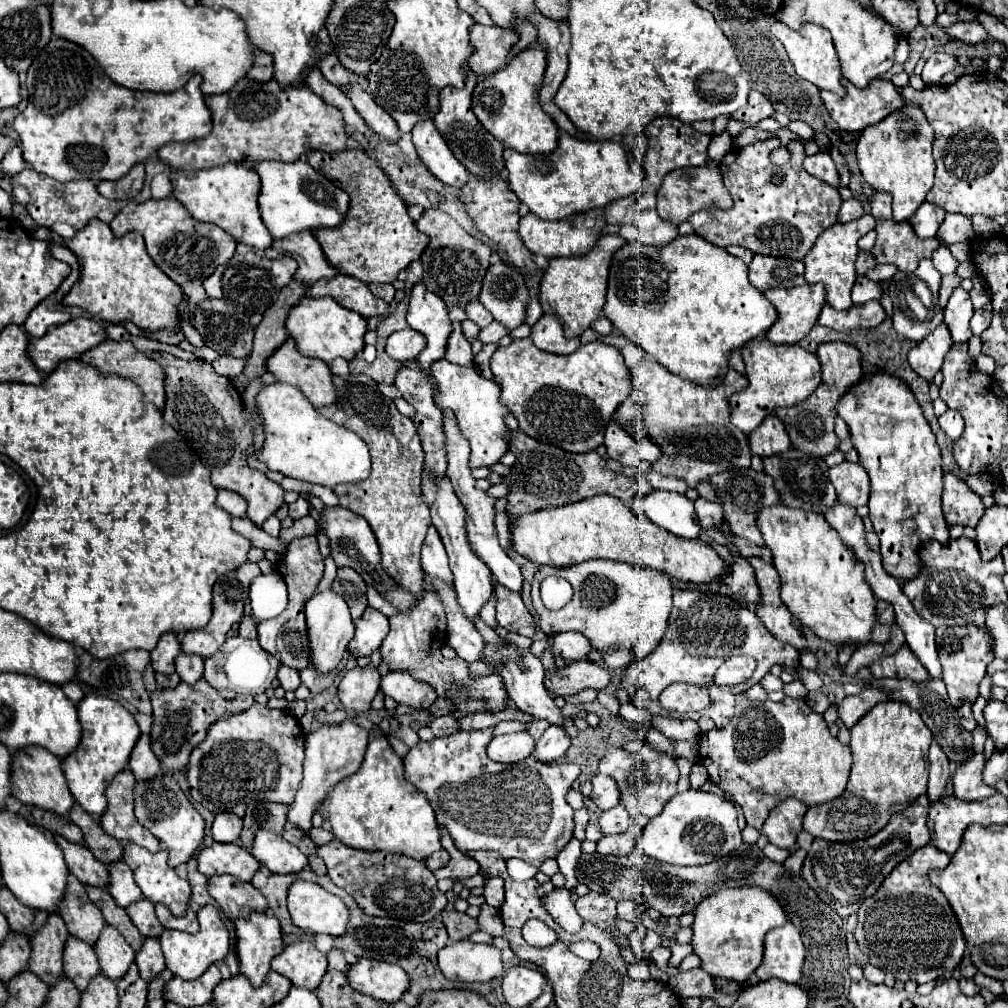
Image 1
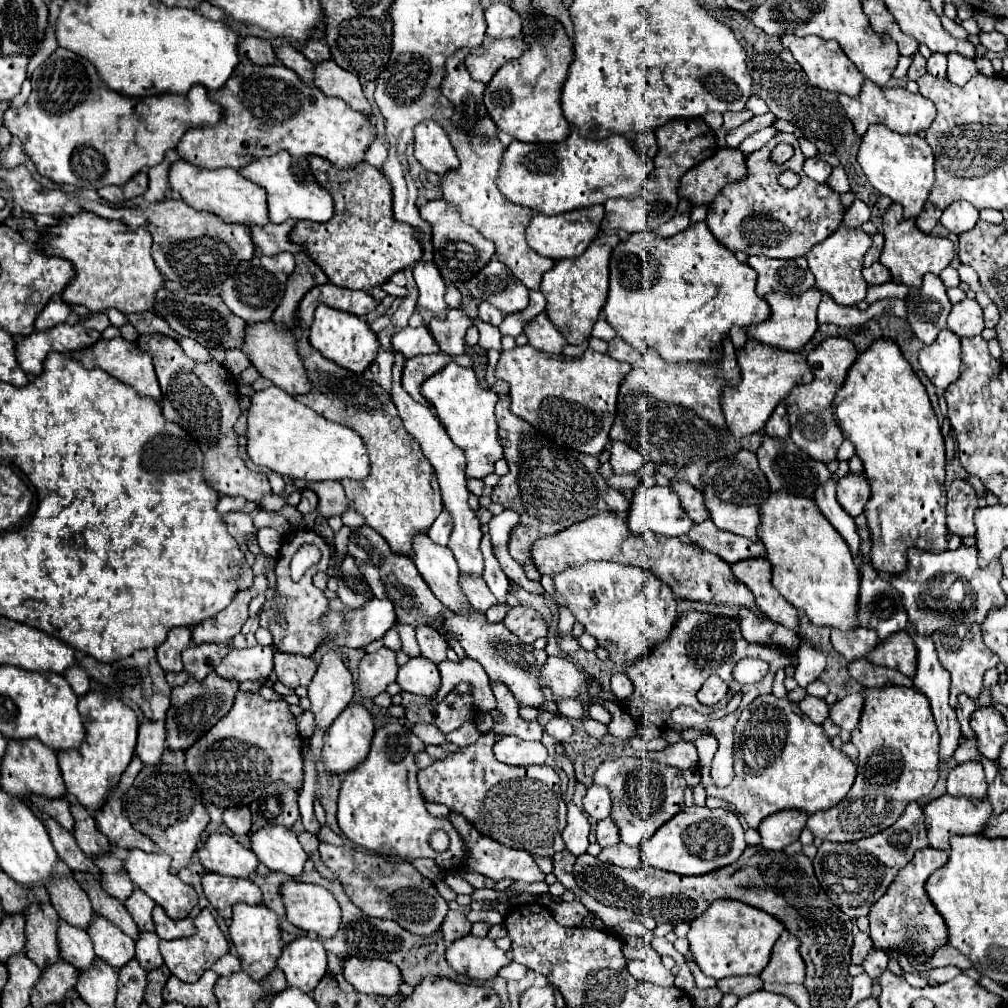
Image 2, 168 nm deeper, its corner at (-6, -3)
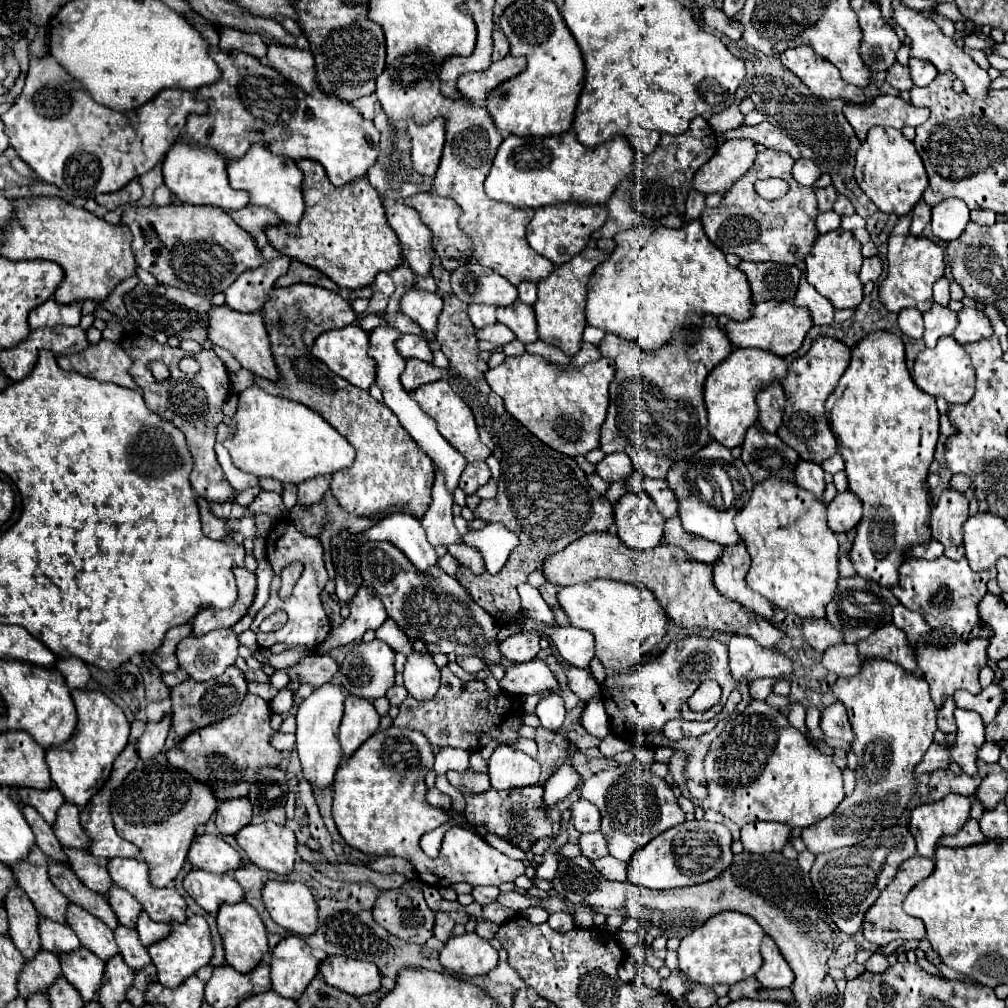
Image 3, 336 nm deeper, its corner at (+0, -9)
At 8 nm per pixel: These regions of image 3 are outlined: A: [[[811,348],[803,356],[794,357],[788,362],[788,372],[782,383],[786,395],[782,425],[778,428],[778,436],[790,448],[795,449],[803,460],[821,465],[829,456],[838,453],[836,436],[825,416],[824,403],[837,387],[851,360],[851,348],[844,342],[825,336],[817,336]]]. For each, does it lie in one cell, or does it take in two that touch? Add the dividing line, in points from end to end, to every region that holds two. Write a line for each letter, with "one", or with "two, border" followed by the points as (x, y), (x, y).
A: one

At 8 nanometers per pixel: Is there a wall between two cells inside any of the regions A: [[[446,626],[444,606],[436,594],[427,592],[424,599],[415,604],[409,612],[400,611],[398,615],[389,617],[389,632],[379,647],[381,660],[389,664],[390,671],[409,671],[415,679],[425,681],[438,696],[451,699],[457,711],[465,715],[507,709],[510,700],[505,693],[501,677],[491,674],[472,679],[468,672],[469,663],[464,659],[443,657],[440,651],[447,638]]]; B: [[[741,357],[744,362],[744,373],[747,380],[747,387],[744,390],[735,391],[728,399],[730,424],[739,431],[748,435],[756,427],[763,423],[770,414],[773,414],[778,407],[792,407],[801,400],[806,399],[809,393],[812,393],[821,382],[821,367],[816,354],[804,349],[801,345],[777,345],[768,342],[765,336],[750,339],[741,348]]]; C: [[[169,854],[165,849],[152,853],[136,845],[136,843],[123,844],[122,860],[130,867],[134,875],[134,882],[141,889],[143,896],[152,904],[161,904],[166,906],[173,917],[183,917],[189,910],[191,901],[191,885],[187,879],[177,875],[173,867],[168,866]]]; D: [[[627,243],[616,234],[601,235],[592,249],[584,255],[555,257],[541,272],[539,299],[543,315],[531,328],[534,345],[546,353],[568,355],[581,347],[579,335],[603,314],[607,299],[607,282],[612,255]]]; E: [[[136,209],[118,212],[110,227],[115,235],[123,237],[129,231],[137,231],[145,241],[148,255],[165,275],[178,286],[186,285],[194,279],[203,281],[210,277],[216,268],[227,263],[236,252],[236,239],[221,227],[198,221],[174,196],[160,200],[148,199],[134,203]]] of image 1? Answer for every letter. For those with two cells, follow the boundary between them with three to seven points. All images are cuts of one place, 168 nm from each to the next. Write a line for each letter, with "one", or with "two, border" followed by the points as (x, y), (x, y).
A: one
B: one
C: one
D: two, border (543, 314), (553, 314), (560, 322), (562, 331), (567, 337), (578, 337)
E: one

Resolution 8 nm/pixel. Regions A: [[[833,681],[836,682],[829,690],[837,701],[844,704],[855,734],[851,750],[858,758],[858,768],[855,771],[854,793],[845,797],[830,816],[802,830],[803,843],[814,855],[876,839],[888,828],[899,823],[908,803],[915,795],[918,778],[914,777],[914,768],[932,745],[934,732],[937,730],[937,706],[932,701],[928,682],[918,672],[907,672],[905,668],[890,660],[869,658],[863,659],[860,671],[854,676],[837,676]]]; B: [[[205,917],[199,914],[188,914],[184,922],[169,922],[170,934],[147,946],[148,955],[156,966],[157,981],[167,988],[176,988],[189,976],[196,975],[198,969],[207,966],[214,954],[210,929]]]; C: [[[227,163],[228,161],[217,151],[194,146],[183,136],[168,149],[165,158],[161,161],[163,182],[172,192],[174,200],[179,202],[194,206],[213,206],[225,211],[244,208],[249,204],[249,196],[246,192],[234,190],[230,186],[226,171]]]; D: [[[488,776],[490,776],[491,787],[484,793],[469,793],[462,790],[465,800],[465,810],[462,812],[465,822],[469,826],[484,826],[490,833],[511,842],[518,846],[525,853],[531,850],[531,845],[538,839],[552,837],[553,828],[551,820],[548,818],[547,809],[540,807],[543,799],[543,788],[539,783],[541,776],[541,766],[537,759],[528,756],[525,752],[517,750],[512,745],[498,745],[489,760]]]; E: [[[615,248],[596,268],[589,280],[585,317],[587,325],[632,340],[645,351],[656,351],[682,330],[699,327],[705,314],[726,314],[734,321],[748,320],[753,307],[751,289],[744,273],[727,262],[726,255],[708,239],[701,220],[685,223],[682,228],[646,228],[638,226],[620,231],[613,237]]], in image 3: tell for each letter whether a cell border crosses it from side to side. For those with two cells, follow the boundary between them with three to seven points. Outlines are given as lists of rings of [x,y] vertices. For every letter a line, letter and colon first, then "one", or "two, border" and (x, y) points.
A: one
B: one
C: one
D: two, border (539, 784), (500, 790), (491, 787)
E: one

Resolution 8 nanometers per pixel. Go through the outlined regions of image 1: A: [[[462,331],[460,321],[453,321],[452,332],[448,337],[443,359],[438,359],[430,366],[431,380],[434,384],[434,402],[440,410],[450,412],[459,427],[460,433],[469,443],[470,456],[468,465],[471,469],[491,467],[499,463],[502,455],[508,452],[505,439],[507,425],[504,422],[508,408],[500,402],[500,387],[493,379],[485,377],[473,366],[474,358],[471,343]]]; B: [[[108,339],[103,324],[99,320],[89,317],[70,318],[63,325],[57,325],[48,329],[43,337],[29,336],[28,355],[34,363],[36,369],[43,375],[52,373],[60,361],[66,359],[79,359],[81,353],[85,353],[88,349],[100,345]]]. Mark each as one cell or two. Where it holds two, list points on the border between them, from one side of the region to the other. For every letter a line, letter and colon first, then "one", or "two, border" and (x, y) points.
A: two, border (443, 358), (456, 364), (472, 366)
B: one

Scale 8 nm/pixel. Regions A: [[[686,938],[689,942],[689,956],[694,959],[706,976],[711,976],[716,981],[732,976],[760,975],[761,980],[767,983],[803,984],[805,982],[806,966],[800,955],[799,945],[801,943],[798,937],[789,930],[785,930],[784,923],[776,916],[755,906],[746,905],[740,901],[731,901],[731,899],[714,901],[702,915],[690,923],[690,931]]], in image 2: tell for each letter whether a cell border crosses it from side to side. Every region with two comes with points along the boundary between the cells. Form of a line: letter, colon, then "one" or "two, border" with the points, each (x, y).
A: two, border (784, 928), (771, 948), (767, 964), (759, 974)

